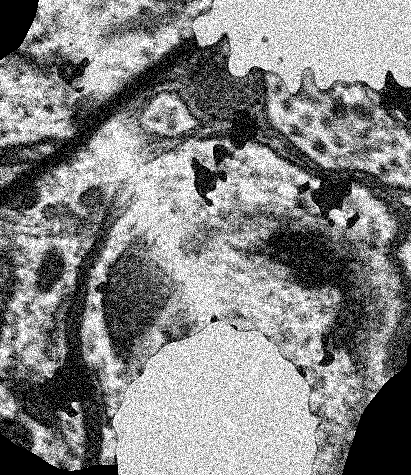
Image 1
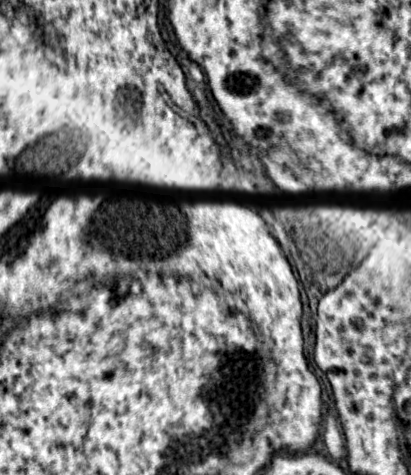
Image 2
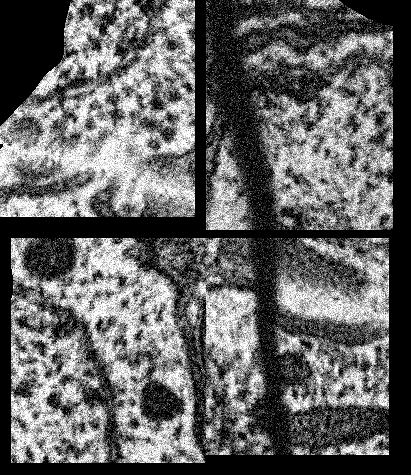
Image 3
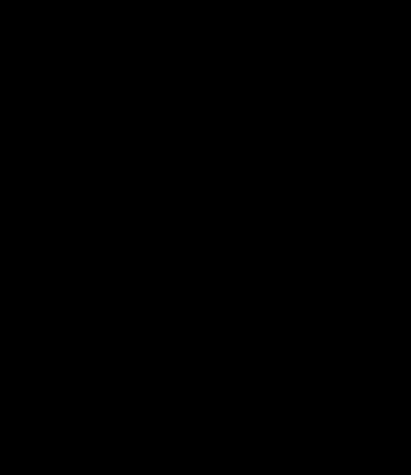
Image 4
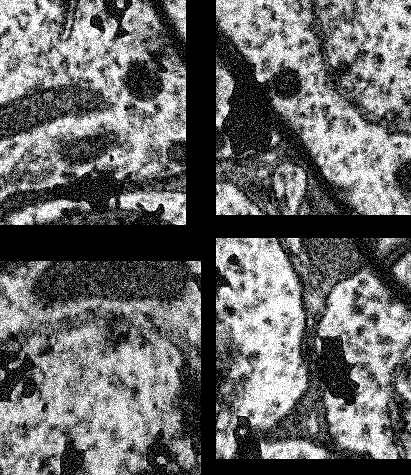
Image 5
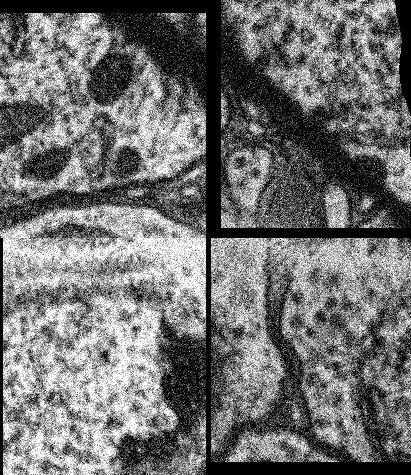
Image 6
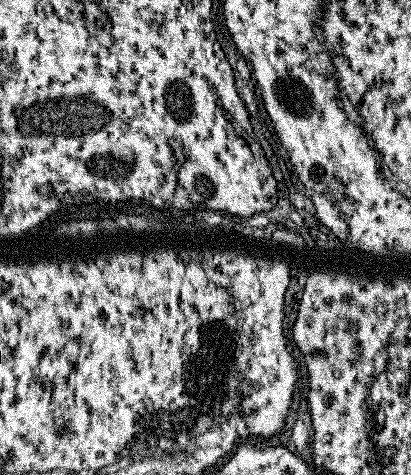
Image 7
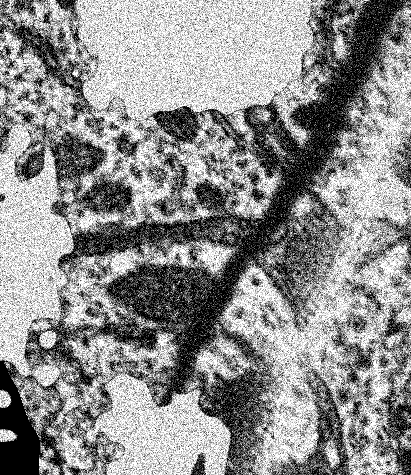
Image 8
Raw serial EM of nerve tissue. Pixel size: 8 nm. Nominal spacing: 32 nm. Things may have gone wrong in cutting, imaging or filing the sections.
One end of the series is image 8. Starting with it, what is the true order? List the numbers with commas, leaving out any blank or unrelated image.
8, 2, 7, 1, 6, 3, 5

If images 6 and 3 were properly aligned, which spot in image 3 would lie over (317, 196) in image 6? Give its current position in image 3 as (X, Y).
(152, 206)

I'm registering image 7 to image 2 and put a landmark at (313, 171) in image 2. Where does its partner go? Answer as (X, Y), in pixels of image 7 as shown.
(353, 212)

